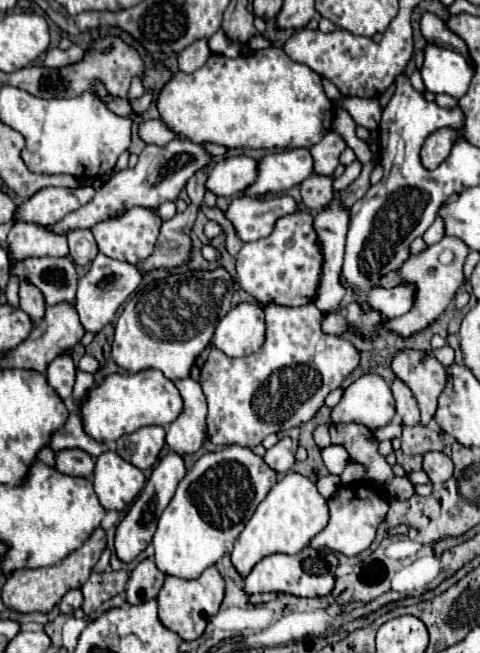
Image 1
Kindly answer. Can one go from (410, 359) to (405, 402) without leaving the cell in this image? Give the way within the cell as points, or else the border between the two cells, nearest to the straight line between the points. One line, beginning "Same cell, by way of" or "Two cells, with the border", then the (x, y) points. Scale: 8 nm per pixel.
Two cells, with the border (395, 378), (402, 380), (416, 397), (421, 414), (420, 423)

